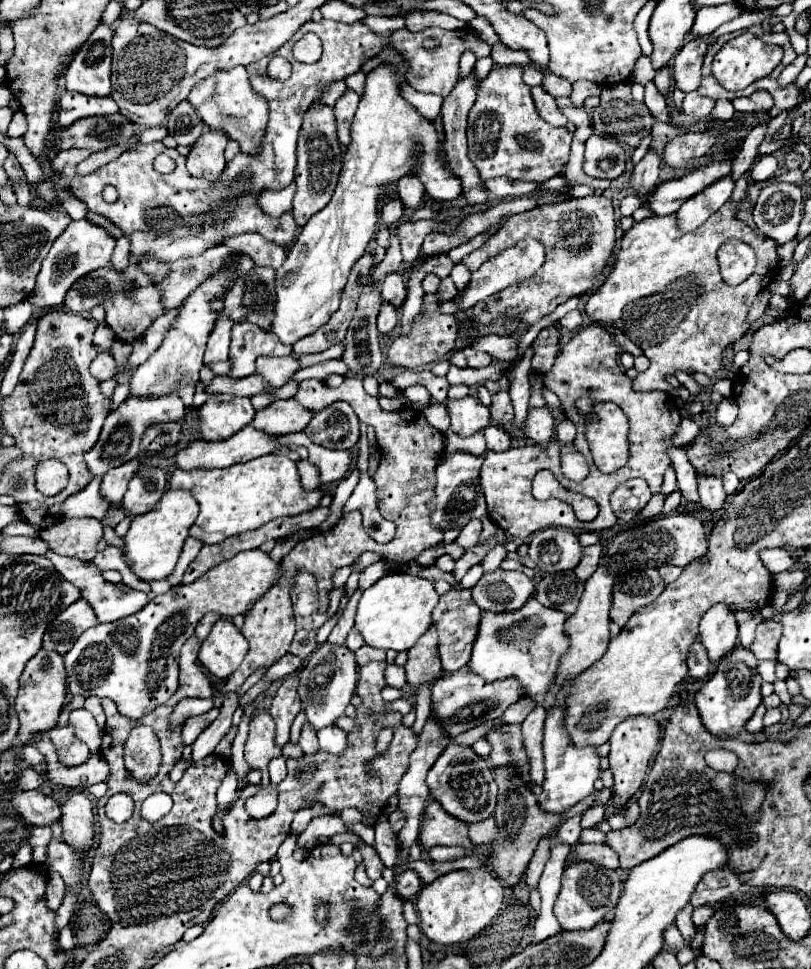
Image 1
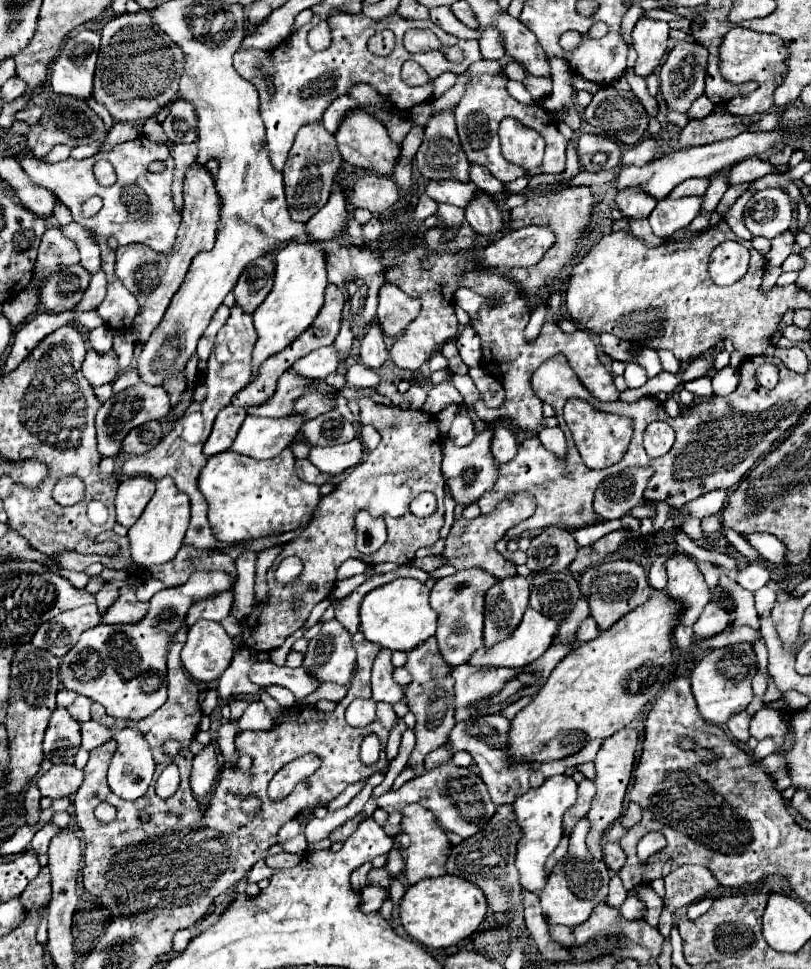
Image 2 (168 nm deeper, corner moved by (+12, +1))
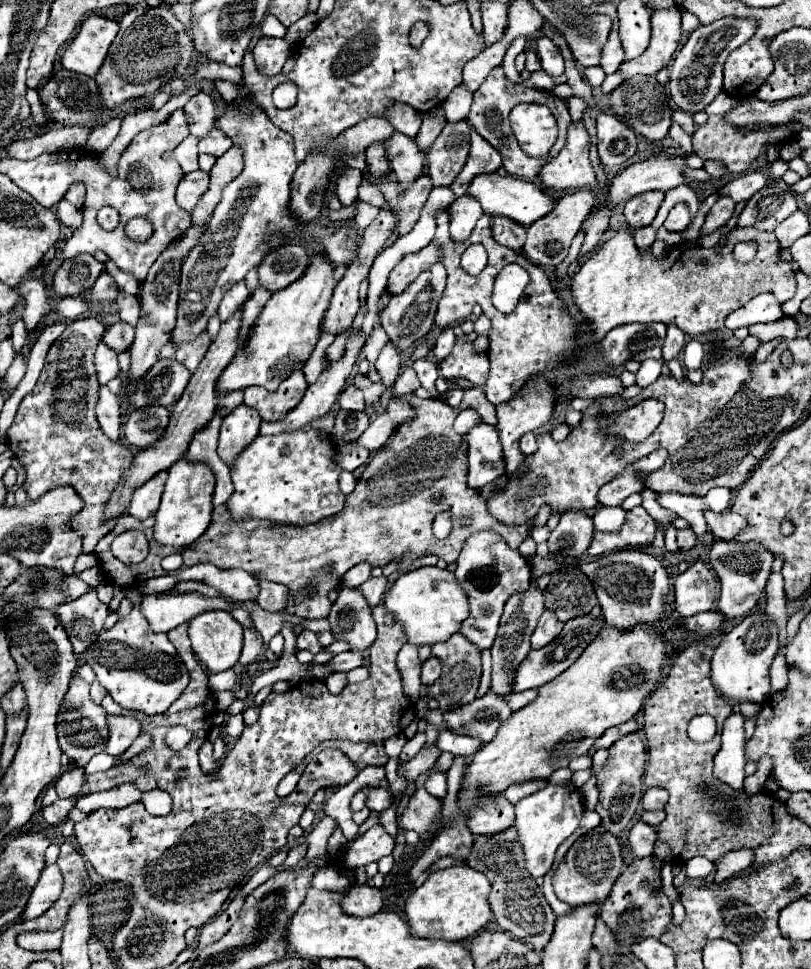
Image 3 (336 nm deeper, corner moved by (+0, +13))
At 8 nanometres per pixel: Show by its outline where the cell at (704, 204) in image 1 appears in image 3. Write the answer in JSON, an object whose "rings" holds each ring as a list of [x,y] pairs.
{"rings":[[[677,204],[669,212],[669,216],[667,216],[667,220],[665,220],[663,226],[665,226],[667,232],[683,232],[689,226],[689,220],[691,220],[691,216],[689,216],[687,204]]]}

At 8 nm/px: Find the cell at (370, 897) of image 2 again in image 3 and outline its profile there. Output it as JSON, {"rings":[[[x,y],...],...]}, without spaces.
{"rings":[[[367,884],[353,886],[341,900],[343,912],[349,916],[373,916],[383,908],[381,888],[371,888]]]}

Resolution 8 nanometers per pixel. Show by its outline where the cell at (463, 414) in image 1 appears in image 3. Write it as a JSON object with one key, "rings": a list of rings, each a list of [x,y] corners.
{"rings":[[[485,422],[467,434],[469,442],[469,486],[479,490],[505,474],[505,456],[497,430]]]}

